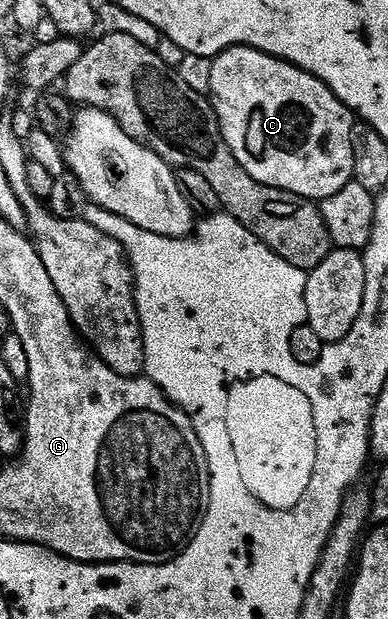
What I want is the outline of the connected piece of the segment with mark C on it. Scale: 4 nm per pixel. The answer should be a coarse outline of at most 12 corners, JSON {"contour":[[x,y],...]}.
{"contour":[[253,48],[208,96],[250,178],[313,202],[353,183],[354,114]]}

